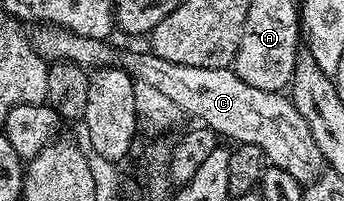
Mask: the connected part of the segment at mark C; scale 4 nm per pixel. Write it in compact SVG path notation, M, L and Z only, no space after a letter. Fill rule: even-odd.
M43 23L38 29L39 34L34 34L33 44L44 61L72 61L88 71L103 69L107 65L123 69L135 82L140 81L169 95L169 99L173 99L186 116L188 113L191 117L200 117L203 120L200 122L220 138L232 137L232 142L261 147L274 168L289 171L289 175L300 183L316 181L324 172L321 149L290 96L251 87L231 67L185 67L183 63L169 63L169 59L161 59L150 51L138 53L135 49L118 49L111 45L110 40L89 39L71 29L62 29L60 25Z

